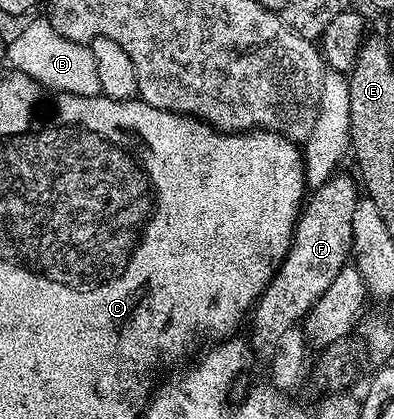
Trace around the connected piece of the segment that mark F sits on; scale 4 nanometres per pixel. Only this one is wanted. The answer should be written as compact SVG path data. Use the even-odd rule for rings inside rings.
M333 173L332 177L315 187L313 194L316 195L307 199L296 223L292 246L251 311L250 323L252 322L253 330L250 346L255 353L257 350L264 356L271 355L282 336L303 323L304 317L320 299L322 292L330 288L334 276L338 276L338 272L349 265L352 253L352 221L362 194L355 177L352 179L350 175L340 173Z

